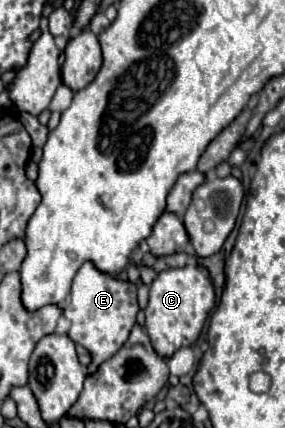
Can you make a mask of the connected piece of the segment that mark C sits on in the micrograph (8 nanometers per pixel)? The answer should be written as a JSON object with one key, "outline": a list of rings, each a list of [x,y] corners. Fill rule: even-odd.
{"outline":[[[184,266],[184,268],[168,268],[158,272],[154,282],[150,284],[150,298],[146,306],[146,332],[154,342],[154,350],[168,358],[182,346],[192,346],[216,304],[214,286],[210,282],[210,274],[204,266]]]}

